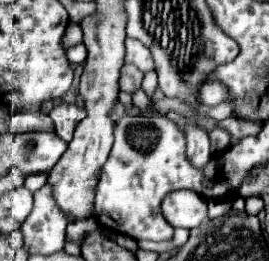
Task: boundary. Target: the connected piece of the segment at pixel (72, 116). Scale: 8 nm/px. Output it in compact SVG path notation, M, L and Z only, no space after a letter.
M56 104L54 110L50 112L50 118L54 122L54 132L64 140L64 142L70 142L72 134L74 134L74 128L76 124L86 118L86 110L84 108L78 108L76 104Z

